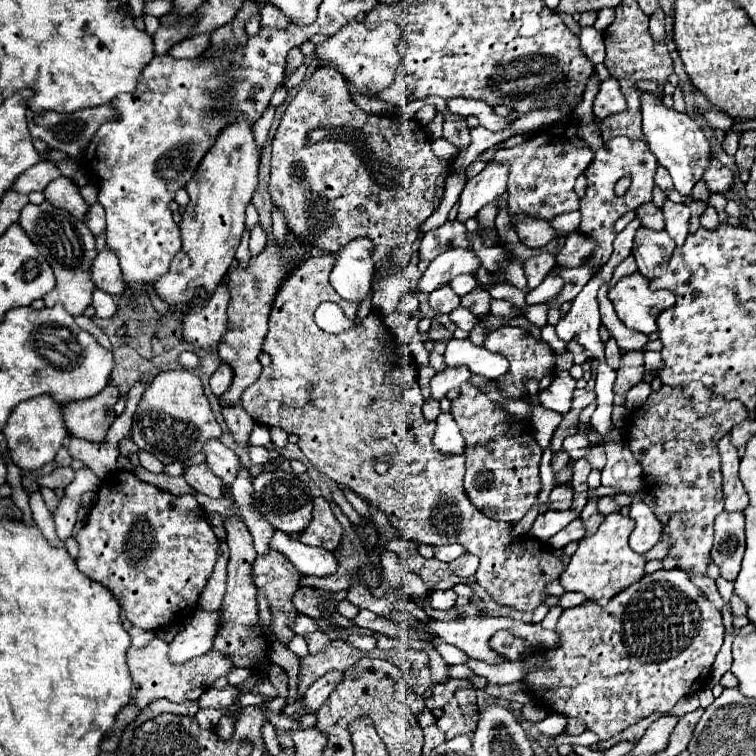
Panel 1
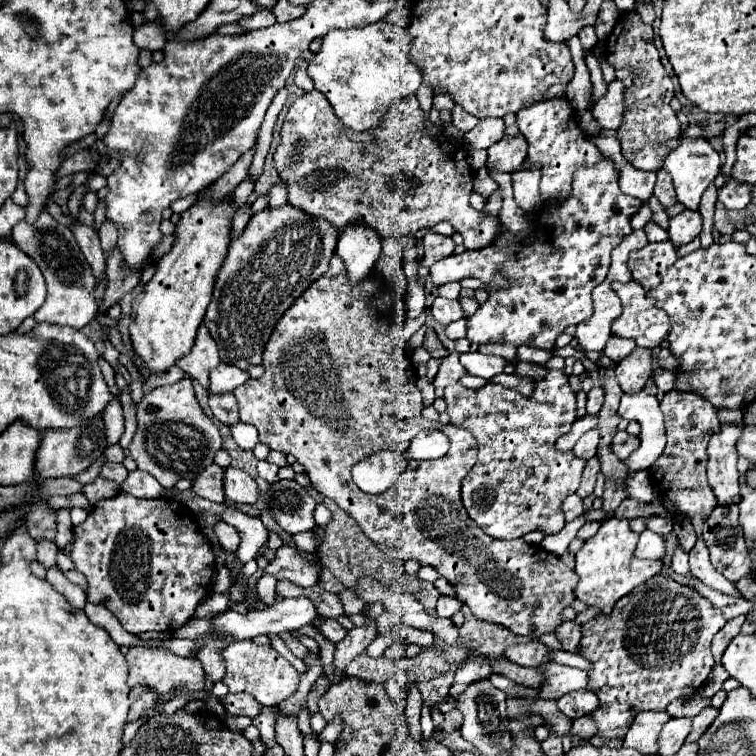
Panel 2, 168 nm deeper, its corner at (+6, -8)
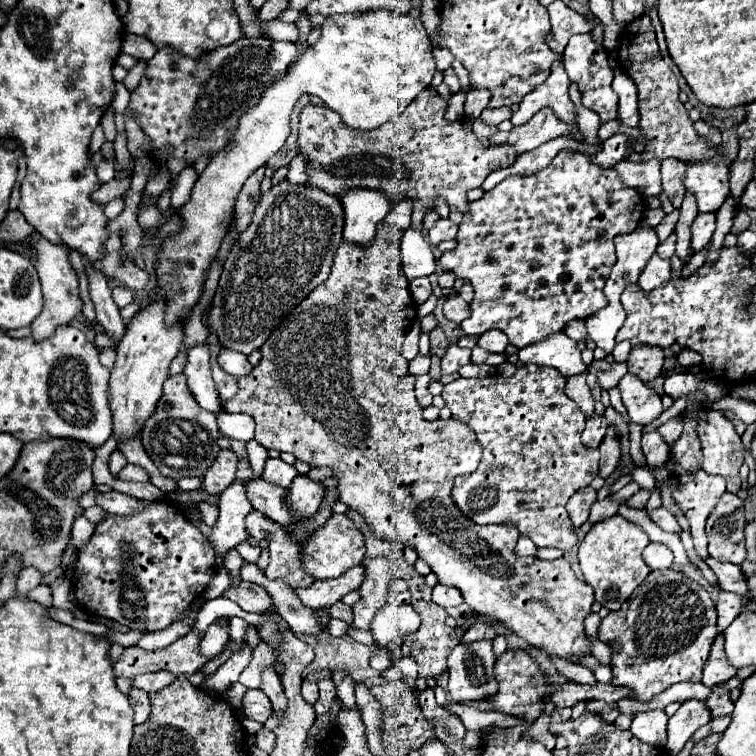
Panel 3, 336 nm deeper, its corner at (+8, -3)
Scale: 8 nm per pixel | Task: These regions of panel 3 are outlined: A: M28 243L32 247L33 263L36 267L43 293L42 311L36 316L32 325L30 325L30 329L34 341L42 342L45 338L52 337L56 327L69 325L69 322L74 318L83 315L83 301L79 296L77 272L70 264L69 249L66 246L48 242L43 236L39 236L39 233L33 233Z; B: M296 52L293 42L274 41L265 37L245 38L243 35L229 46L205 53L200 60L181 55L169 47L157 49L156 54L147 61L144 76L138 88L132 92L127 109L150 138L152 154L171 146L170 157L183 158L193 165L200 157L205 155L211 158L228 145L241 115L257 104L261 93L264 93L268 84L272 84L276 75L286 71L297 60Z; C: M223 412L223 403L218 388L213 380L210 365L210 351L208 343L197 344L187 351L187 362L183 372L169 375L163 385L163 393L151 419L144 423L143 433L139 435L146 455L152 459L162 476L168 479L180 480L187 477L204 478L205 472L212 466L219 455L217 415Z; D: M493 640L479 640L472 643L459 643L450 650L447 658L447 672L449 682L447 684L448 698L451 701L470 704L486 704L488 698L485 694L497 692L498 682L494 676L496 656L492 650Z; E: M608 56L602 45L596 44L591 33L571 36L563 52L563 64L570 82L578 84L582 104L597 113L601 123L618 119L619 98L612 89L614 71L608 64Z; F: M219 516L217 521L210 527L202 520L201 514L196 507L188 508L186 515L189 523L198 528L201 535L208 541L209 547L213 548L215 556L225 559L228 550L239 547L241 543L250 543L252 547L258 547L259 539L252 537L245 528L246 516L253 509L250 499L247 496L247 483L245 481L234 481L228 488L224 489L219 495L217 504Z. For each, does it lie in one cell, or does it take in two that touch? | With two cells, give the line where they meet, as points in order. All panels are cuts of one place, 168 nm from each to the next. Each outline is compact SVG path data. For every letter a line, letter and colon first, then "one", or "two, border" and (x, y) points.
A: one
B: one
C: two, border (183, 372), (186, 378), (187, 390), (193, 399), (202, 408), (216, 415)
D: one
E: one
F: one

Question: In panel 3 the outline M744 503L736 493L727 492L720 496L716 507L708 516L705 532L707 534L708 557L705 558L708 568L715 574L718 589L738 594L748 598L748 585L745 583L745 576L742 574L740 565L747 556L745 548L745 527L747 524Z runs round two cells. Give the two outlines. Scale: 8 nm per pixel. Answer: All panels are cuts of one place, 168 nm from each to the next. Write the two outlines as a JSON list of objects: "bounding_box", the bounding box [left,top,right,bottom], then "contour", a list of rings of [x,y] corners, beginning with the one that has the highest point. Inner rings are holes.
[{"bounding_box":[705,493,746,565],"contour":[[[736,493],[720,496],[708,516],[705,532],[709,555],[720,562],[741,565],[746,559],[744,503]]]},{"bounding_box":[705,555,748,598],"contour":[[[710,555],[705,558],[705,562],[717,578],[718,589],[748,598],[748,585],[745,583],[745,576],[742,574],[740,565],[720,562]]]}]

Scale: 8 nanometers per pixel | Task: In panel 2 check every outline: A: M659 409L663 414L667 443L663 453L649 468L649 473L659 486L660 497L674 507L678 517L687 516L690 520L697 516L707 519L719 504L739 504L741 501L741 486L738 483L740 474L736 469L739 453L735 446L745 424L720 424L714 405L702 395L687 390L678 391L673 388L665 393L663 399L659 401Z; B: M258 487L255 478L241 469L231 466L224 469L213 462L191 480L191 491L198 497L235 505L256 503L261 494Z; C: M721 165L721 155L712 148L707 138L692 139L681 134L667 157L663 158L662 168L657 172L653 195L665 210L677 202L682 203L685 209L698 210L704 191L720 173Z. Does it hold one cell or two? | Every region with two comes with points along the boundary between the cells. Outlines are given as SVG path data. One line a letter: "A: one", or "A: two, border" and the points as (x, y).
A: two, border (721, 424), (709, 436), (706, 448), (708, 458), (706, 480), (718, 504)
B: two, border (224, 469), (222, 487), (225, 501)
C: two, border (662, 167), (670, 176), (674, 196), (677, 201)

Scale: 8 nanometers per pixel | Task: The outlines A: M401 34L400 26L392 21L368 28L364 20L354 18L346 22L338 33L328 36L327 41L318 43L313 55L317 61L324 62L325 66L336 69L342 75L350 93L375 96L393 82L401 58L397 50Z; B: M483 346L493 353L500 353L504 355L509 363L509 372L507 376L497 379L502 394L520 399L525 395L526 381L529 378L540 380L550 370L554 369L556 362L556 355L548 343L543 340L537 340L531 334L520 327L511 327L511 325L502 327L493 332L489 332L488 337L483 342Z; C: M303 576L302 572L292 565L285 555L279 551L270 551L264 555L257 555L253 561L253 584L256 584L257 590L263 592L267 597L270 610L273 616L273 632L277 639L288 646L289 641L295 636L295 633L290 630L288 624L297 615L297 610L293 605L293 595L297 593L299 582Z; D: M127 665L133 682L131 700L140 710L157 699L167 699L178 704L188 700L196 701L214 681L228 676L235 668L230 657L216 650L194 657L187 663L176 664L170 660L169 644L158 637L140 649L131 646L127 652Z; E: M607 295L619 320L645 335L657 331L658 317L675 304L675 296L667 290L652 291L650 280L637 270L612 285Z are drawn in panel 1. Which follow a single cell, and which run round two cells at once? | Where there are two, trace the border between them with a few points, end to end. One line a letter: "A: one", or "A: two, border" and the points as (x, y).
A: one
B: one
C: one
D: one
E: one

